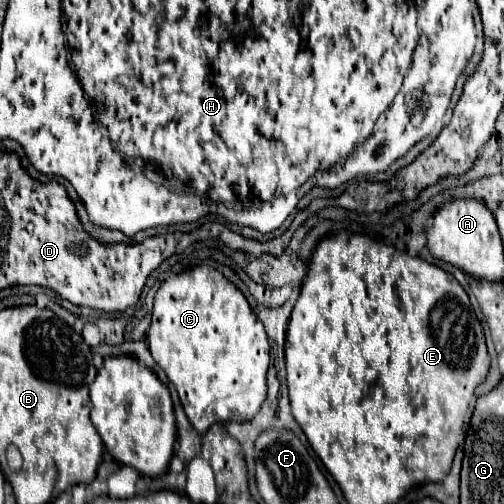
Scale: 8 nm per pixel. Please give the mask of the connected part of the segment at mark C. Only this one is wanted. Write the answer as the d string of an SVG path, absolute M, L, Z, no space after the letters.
M196 266L170 276L154 296L152 324L148 332L152 358L178 390L184 412L200 434L206 434L216 422L250 420L260 410L266 398L266 372L270 366L268 338L244 294L218 270Z

